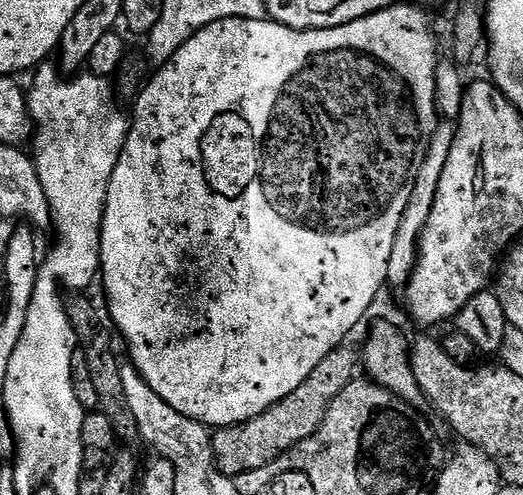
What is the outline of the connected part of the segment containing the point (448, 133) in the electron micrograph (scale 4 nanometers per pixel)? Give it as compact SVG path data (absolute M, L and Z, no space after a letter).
M449 120L440 121L428 144L427 156L420 166L419 176L416 177L415 187L411 190L411 197L407 202L403 218L399 222L399 229L392 244L391 259L388 260L387 284L398 290L404 289L409 283L409 278L417 266L417 255L420 251L421 234L430 219L431 208L434 207L435 193L438 192L439 180L442 179L443 168L446 167L447 158L451 152L451 144L454 143L456 125Z

